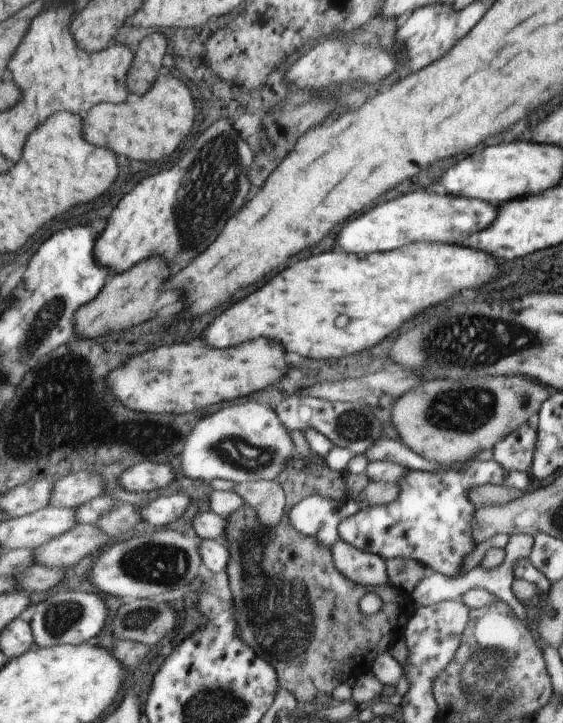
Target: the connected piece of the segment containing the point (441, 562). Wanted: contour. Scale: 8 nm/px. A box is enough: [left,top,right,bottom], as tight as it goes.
[339,458,534,577]

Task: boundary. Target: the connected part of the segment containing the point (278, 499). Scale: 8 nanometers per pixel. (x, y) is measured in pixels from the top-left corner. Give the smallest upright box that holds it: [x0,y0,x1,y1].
[232,480,286,529]

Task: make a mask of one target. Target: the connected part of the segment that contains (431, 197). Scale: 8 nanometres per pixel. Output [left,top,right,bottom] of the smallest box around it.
[338,190,498,254]

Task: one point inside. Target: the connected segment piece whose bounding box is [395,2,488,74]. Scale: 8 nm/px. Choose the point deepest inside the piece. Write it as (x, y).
(429, 32)

